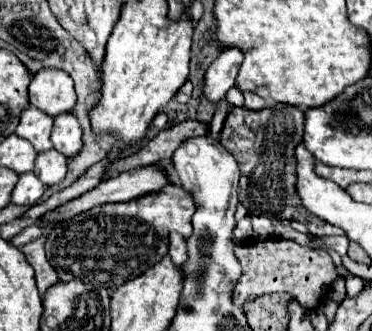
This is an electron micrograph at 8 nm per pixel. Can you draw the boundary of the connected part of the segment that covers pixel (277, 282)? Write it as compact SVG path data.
M251 239L249 243L235 247L235 255L243 265L243 277L237 281L233 293L233 303L237 307L255 301L261 295L289 293L303 309L315 311L327 297L329 285L339 277L335 263L325 249L309 249L289 239Z

